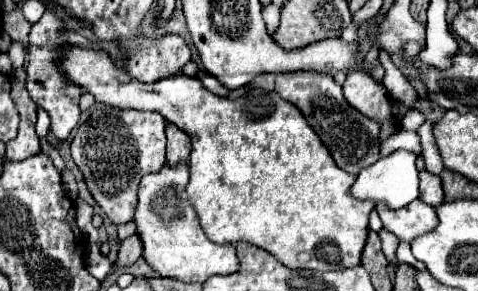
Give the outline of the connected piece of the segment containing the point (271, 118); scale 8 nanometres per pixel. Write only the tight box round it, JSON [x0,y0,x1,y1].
[57,44,373,270]

